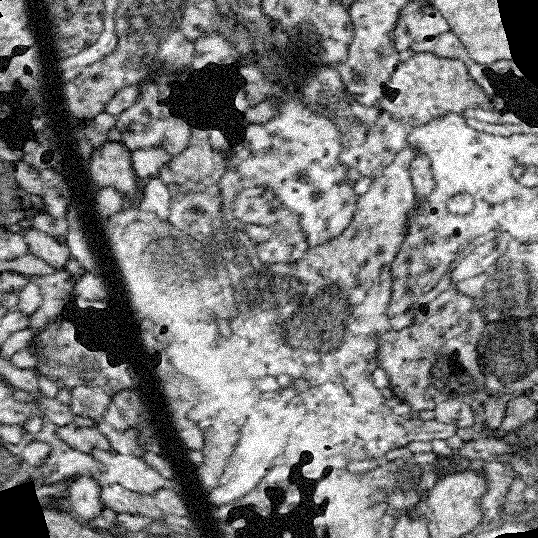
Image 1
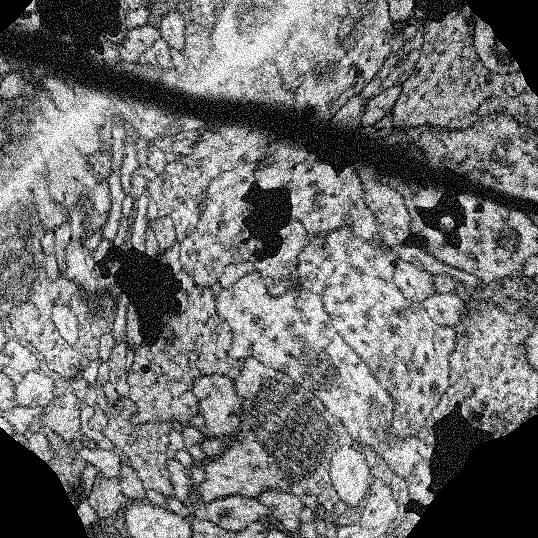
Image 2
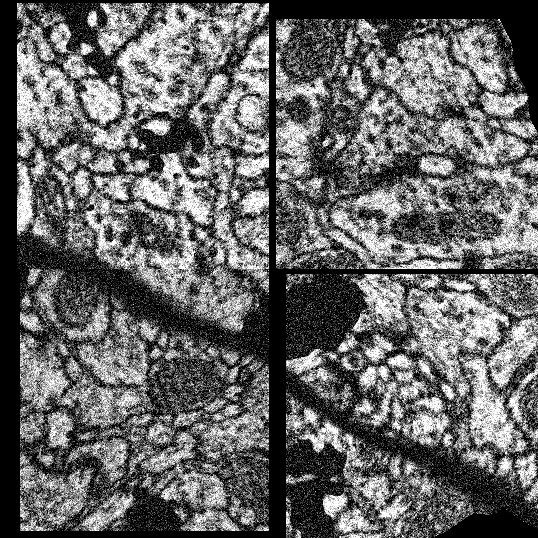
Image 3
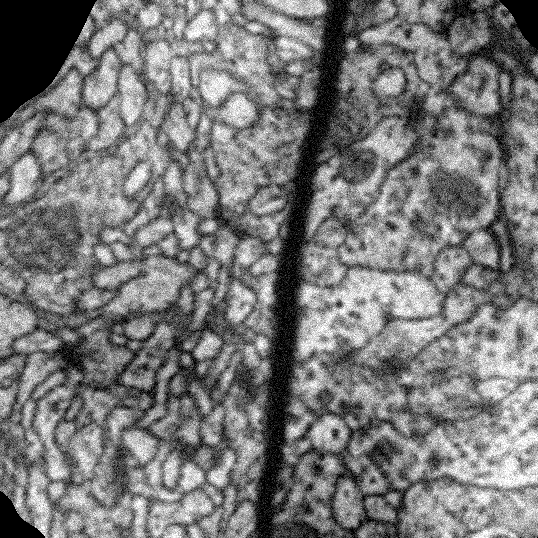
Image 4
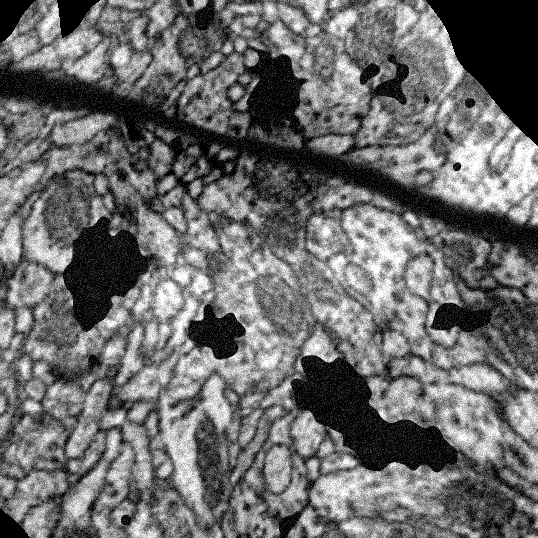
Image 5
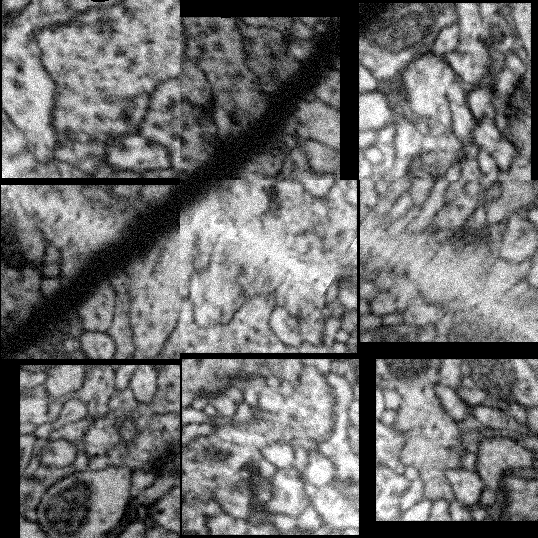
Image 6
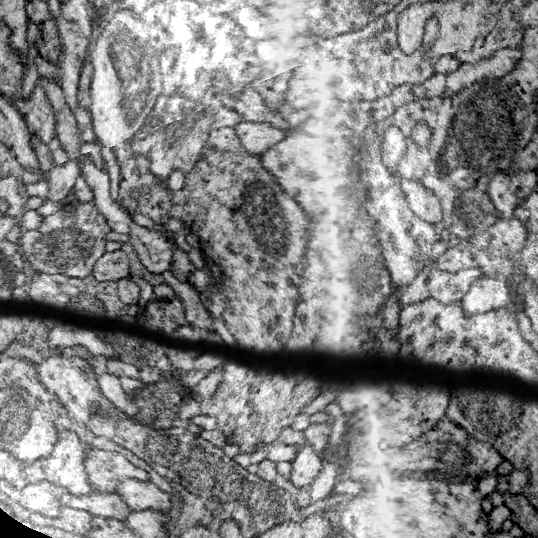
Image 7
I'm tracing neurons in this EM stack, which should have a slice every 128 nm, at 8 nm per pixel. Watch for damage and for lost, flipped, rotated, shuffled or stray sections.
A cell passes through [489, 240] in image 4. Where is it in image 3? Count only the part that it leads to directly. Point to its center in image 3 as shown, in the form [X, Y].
[356, 83]

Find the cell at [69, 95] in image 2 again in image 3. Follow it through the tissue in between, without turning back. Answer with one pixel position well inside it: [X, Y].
[126, 359]

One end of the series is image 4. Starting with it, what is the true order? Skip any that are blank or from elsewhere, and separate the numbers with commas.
4, 2, 6, 3, 7, 5, 1

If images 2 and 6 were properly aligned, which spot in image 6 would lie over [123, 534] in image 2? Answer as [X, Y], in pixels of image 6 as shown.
[482, 46]

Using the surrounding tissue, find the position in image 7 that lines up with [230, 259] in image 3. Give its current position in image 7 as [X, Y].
[303, 282]

